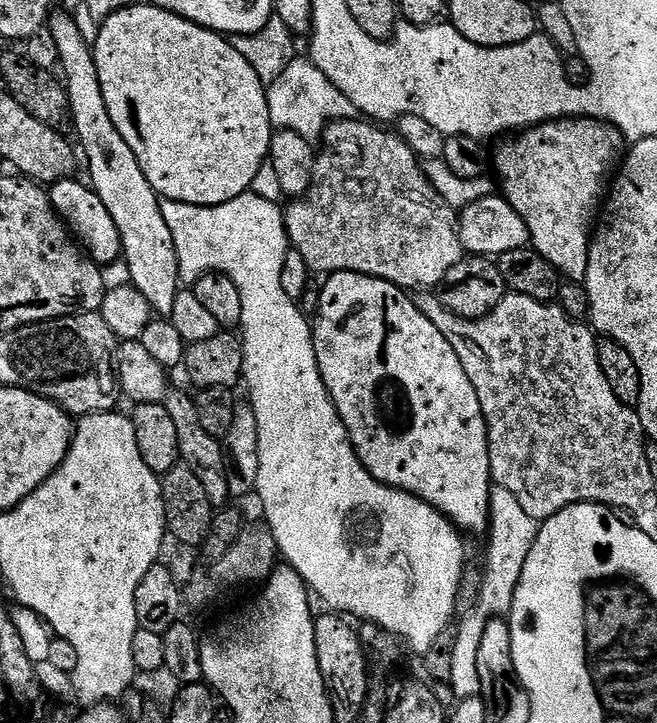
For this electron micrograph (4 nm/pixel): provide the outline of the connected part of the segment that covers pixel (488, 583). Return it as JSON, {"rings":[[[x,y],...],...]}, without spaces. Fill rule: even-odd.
{"rings":[[[493,487],[490,494],[490,510],[488,511],[488,549],[484,552],[482,563],[482,594],[478,594],[478,606],[469,616],[459,621],[458,630],[462,635],[461,644],[454,648],[454,666],[450,669],[450,687],[457,692],[457,697],[480,696],[478,668],[476,667],[476,651],[482,643],[482,630],[491,620],[507,617],[512,610],[514,590],[518,590],[518,578],[522,578],[522,566],[526,566],[526,558],[530,554],[530,546],[538,538],[540,524],[521,504],[514,499],[510,490]]]}

